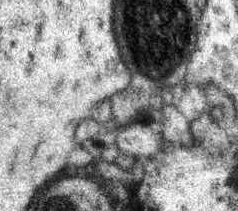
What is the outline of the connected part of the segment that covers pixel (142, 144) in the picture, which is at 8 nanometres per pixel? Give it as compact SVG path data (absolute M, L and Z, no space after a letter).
M135 119L133 122L117 128L114 131L115 144L120 153L132 155L134 158L153 157L158 150L162 150L164 138L150 127L149 124Z

